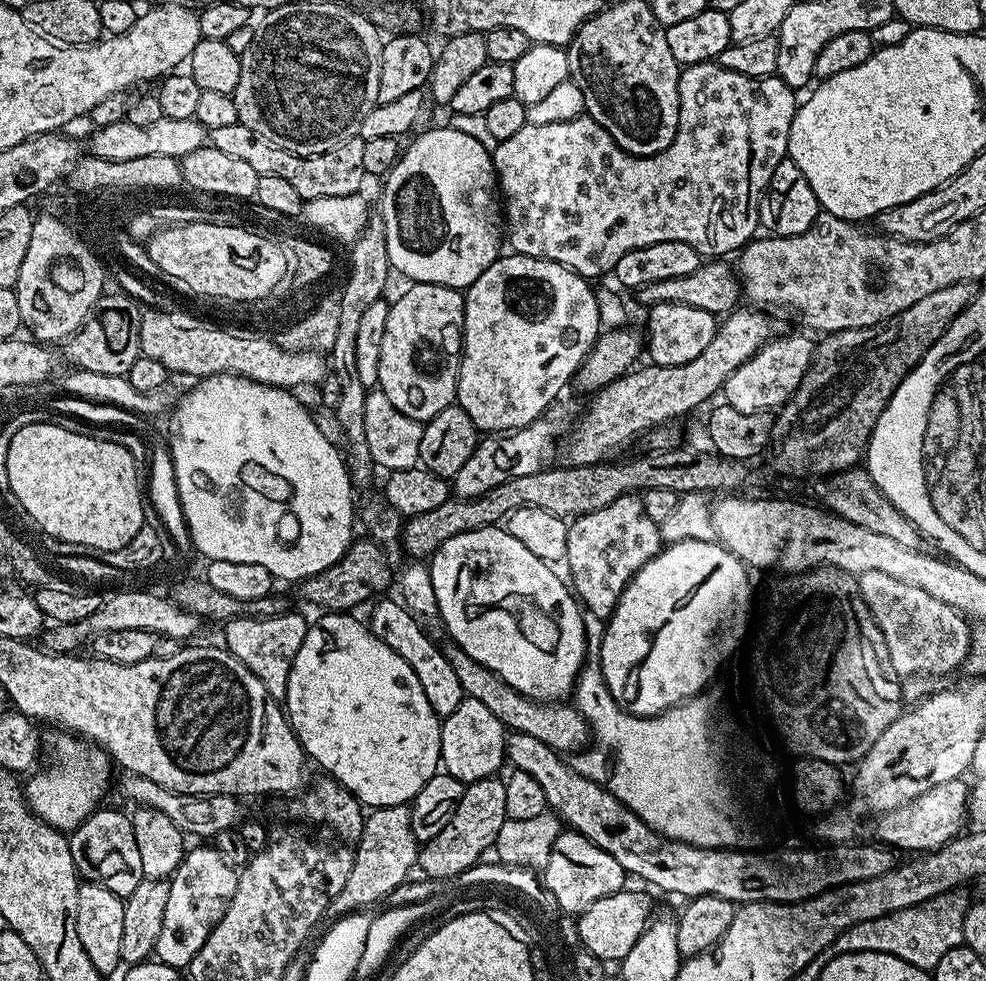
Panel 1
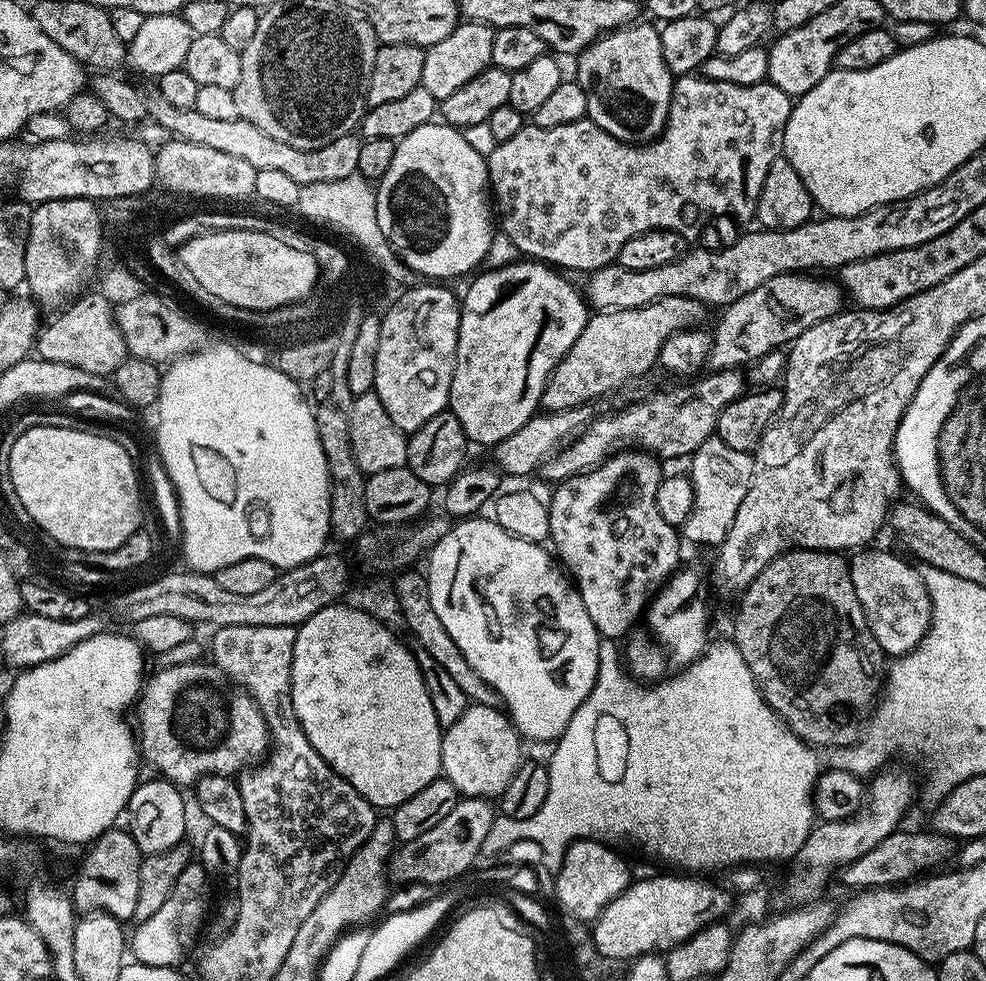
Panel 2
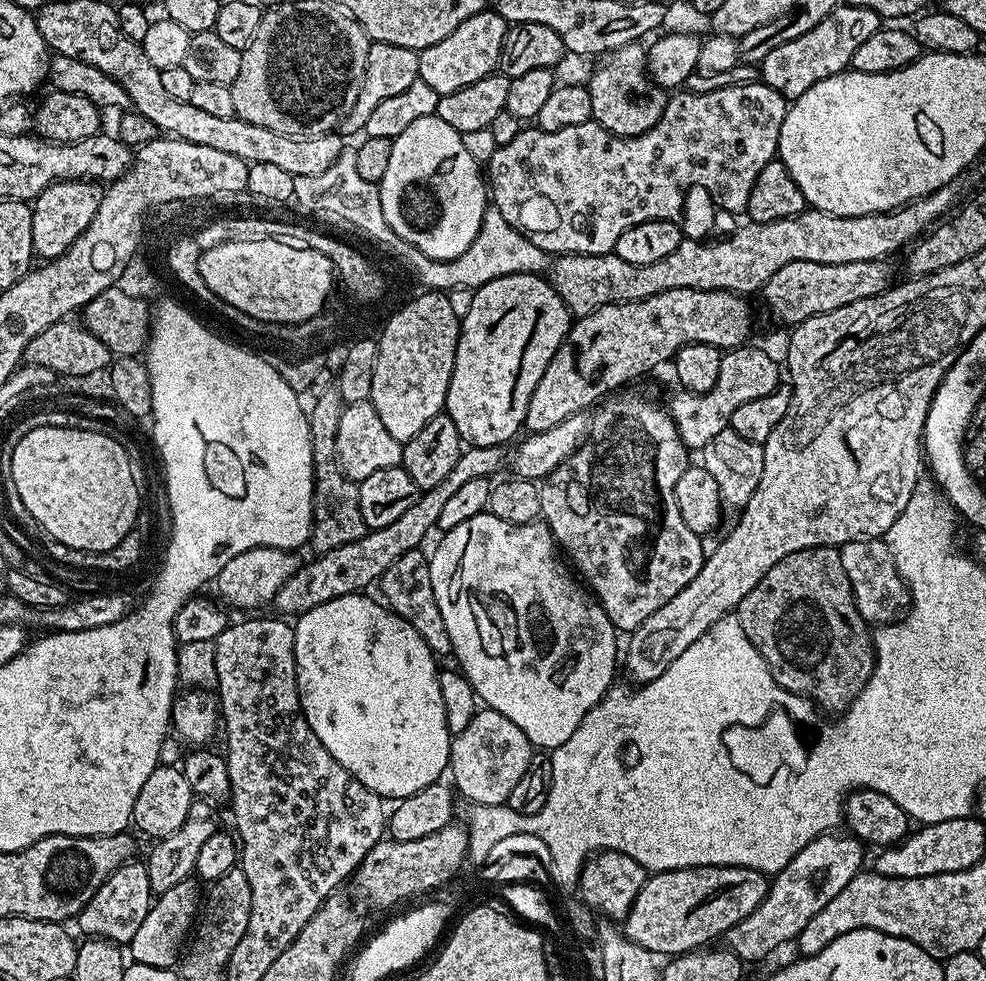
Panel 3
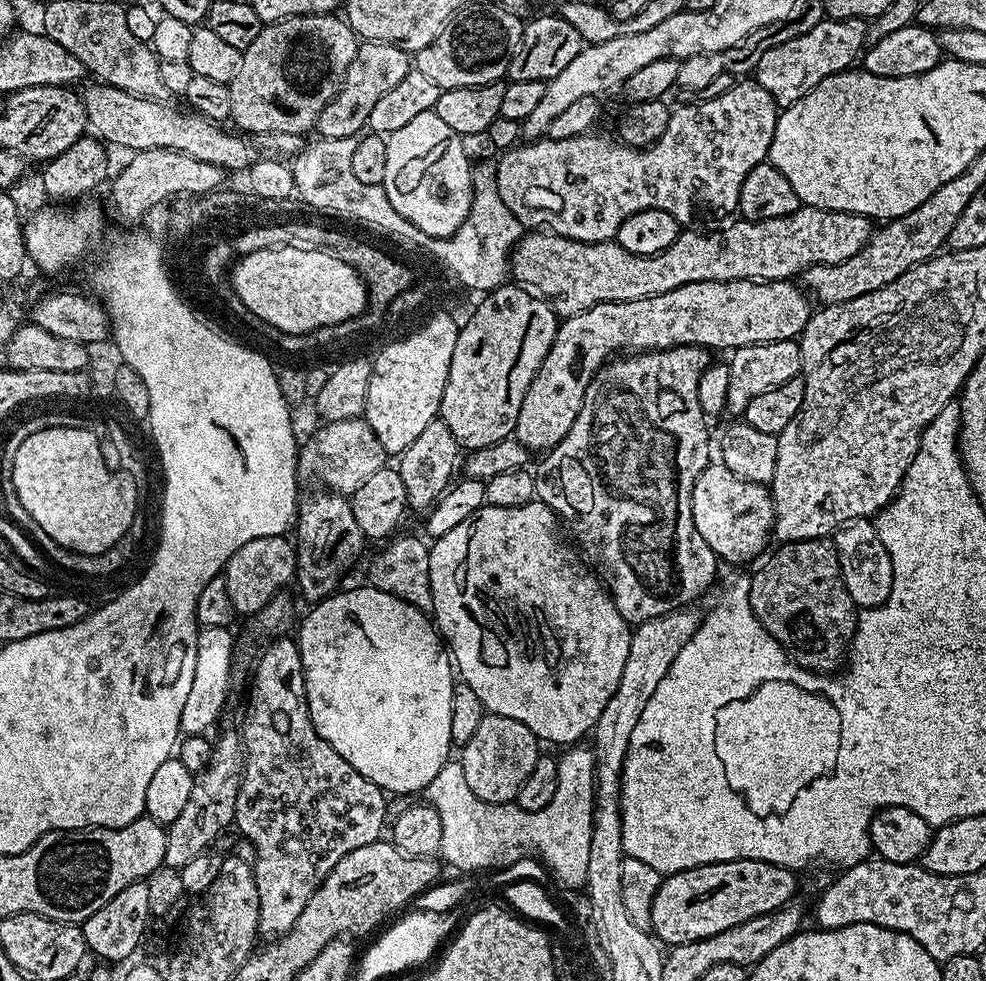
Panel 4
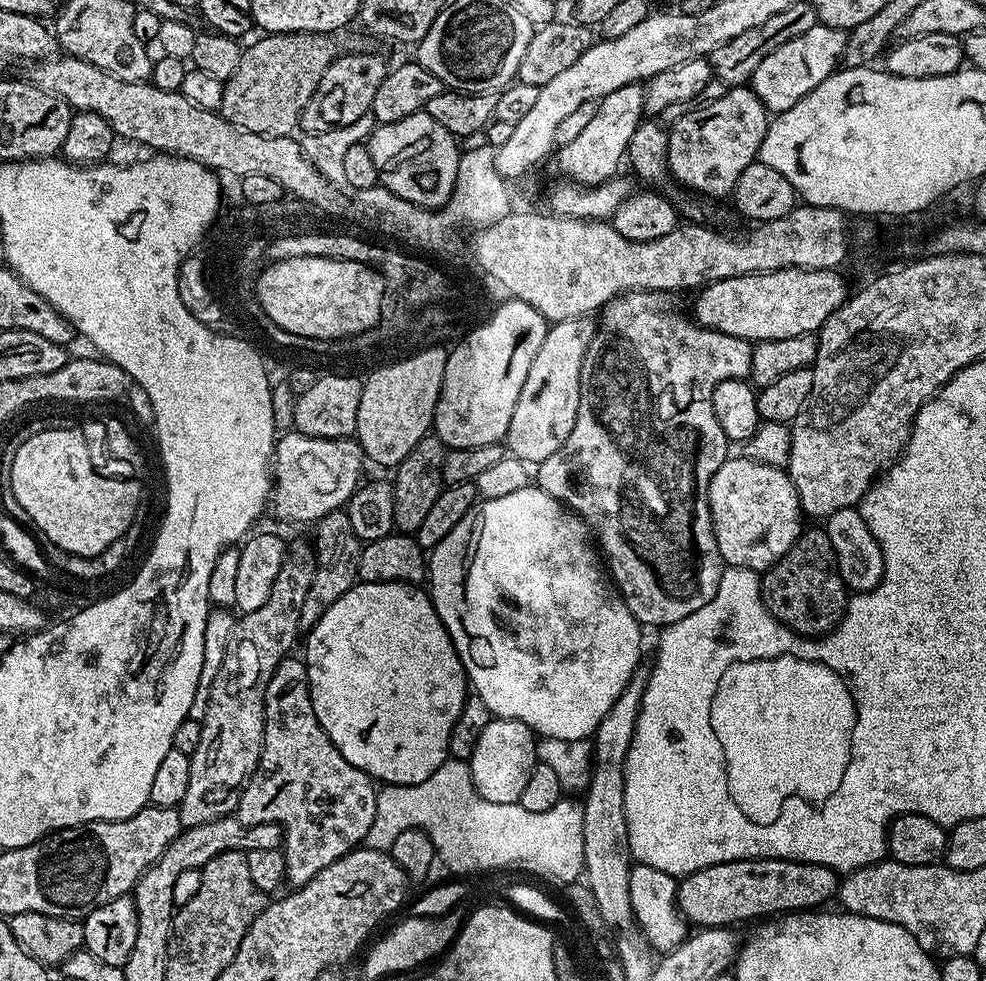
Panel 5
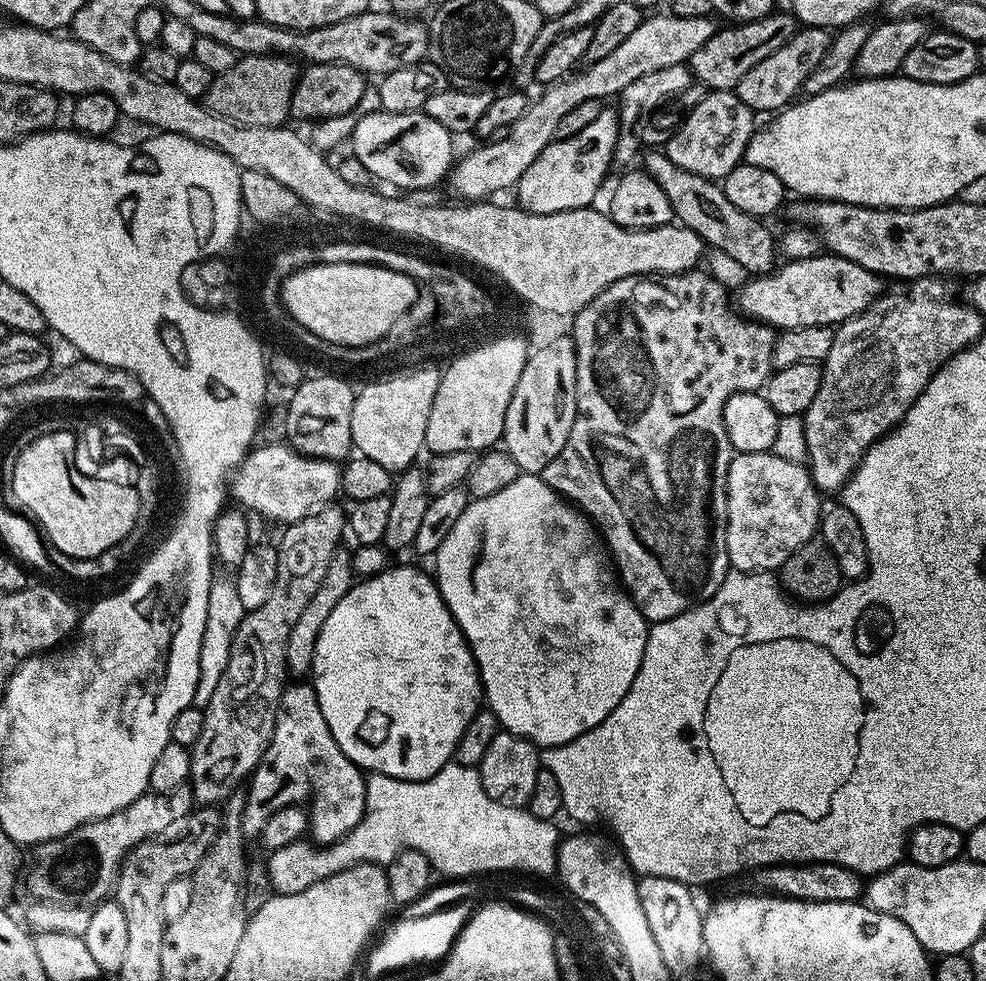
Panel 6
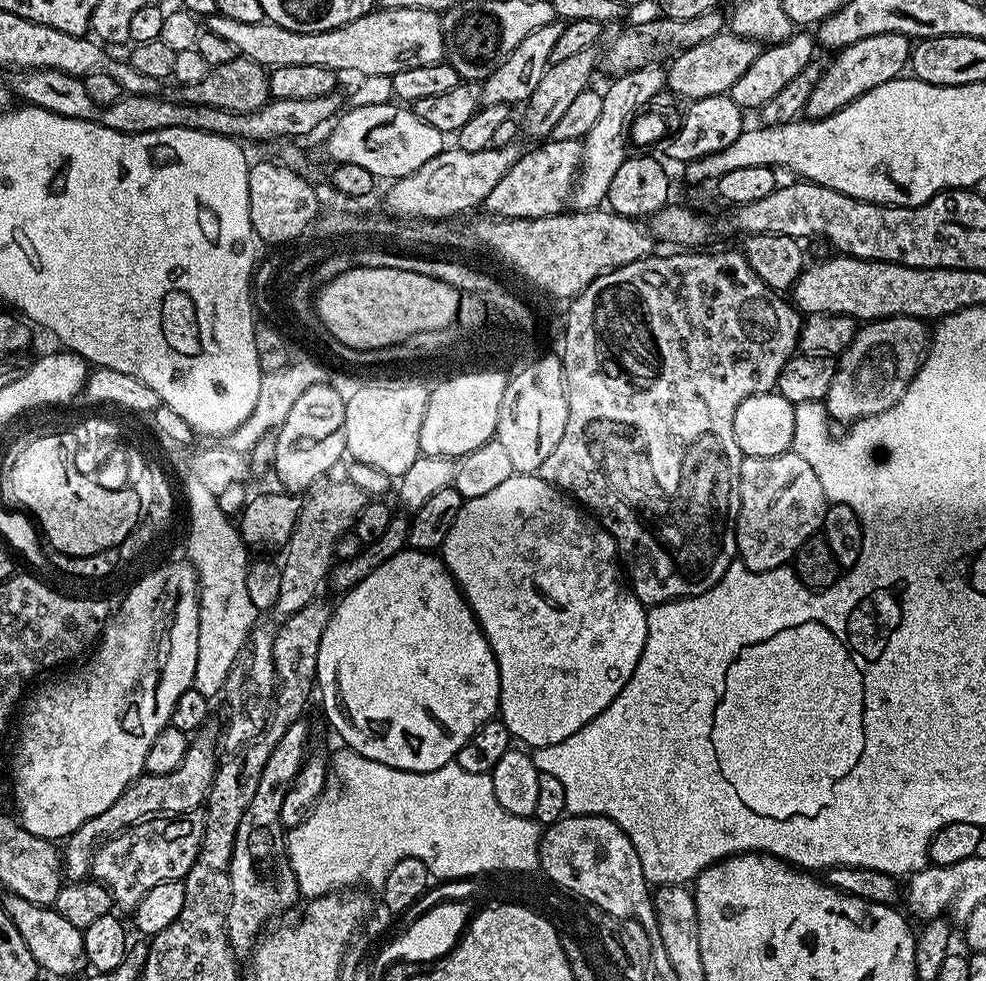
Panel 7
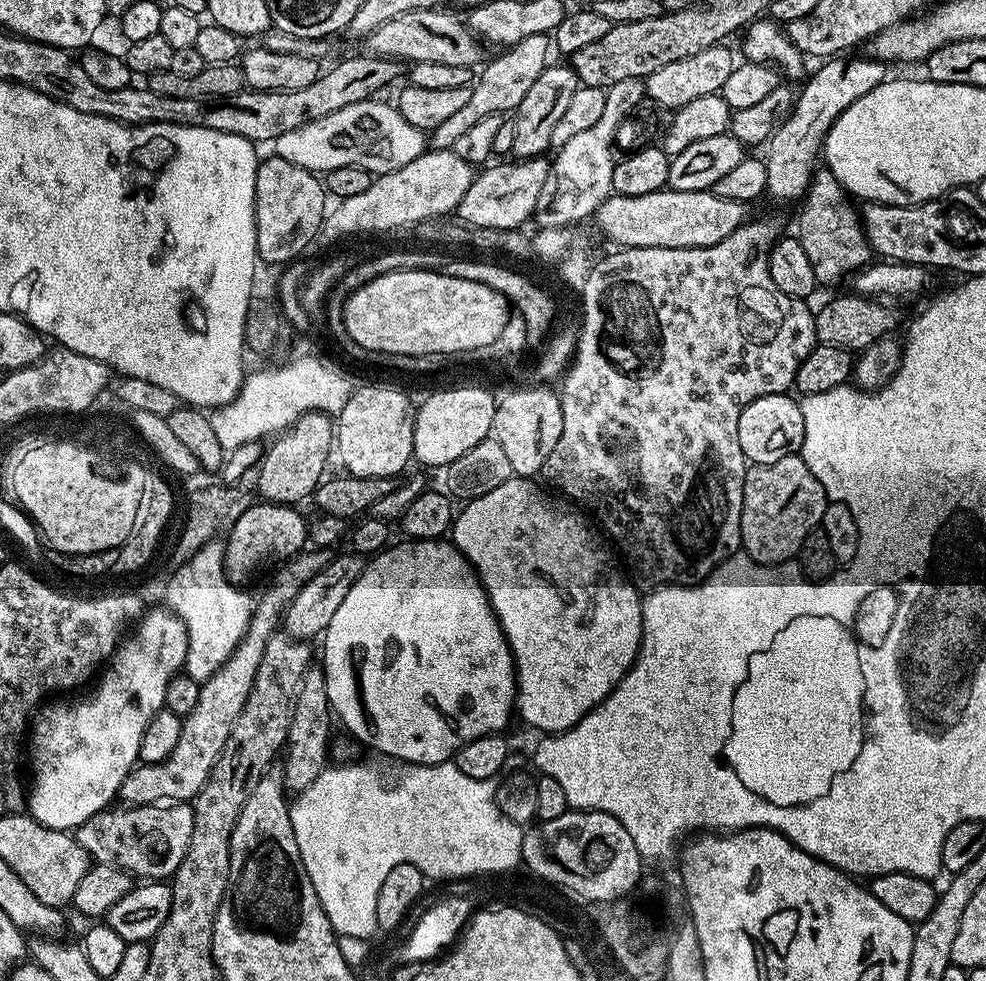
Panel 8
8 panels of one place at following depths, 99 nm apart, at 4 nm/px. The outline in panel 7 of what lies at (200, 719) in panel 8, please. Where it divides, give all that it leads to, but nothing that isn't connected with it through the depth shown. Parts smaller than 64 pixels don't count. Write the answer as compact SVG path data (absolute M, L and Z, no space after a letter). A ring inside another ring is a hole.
M204 726L189 739L186 758L176 770L170 774L141 774L133 780L130 786L116 799L110 810L102 810L94 818L90 818L77 832L67 837L62 844L62 872L69 881L75 882L85 879L92 870L92 855L97 846L112 836L117 836L125 828L132 827L142 820L147 820L161 814L179 814L181 812L195 812L207 801L208 791L212 780L216 776L218 755L218 736L211 732L210 727Z

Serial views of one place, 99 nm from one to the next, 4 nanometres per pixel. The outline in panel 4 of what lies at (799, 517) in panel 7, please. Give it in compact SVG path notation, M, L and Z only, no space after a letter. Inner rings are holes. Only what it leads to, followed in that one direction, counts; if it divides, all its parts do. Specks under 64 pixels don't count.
M723 462L709 463L698 474L692 491L692 517L702 542L721 560L752 560L764 548L774 528L776 511L771 491L763 484L744 480L731 472Z

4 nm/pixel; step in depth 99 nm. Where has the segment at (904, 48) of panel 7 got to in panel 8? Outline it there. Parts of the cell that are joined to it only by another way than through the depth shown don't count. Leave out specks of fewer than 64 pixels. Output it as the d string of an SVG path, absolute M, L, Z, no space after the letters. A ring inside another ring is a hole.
M849 55L847 58L828 58L816 73L809 75L803 81L799 89L796 102L792 110L776 127L776 133L768 140L766 151L768 156L764 160L766 166L767 195L773 196L776 200L799 201L808 186L812 177L817 171L818 161L822 156L822 149L817 146L817 138L824 138L832 129L832 123L840 117L845 110L862 94L870 94L878 85L886 79L885 65L879 60L869 58L867 55Z

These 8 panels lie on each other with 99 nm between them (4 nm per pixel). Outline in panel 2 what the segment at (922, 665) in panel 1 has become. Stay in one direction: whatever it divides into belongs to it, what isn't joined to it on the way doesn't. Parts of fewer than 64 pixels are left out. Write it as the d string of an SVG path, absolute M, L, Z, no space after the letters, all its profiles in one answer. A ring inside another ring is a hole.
M868 546L855 553L851 557L848 569L850 578L854 582L854 594L858 594L858 602L866 614L866 622L870 626L870 634L878 642L878 646L884 651L885 657L895 658L905 656L914 646L918 646L920 639L926 634L926 630L932 621L932 603L930 594L924 585L924 577L921 569L911 568L900 556L892 552L883 552L877 546Z

